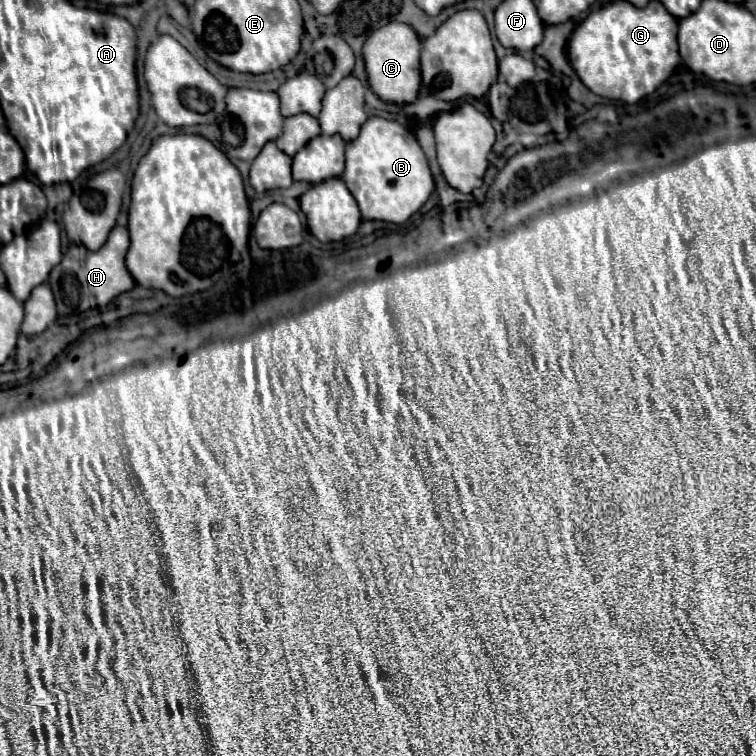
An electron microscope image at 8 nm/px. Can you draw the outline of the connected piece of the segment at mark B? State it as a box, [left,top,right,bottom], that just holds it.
[342,117,434,223]

